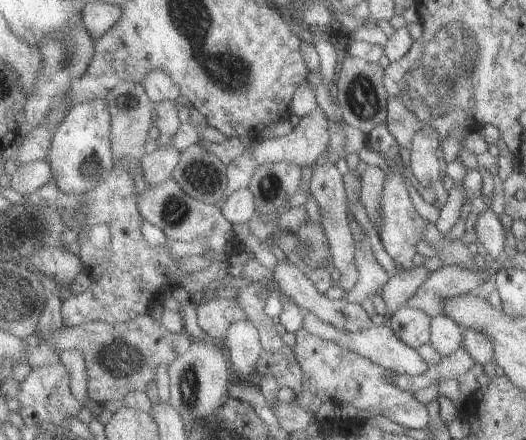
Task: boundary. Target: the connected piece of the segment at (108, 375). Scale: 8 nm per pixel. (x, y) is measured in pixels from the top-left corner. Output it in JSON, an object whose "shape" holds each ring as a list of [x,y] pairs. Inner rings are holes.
{"shape":[[[150,313],[126,322],[96,320],[83,325],[62,326],[50,336],[44,336],[39,331],[35,335],[49,342],[59,353],[82,350],[87,363],[89,398],[102,405],[122,401],[128,392],[145,391],[146,386],[155,381],[158,366],[169,366],[192,347],[192,338],[188,334],[172,333],[160,321],[154,320]]]}

